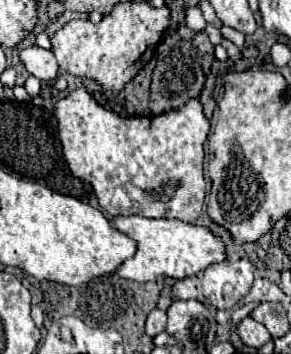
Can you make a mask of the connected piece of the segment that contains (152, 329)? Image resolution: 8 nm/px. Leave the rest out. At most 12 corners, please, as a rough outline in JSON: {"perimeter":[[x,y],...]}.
{"perimeter":[[153,309],[147,315],[147,335],[155,337],[167,327],[167,313]]}

